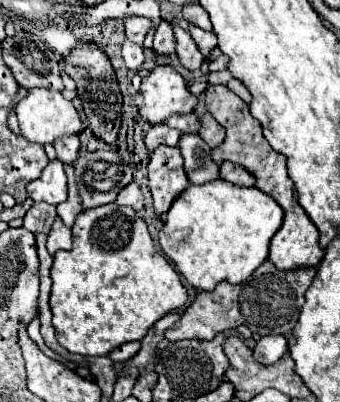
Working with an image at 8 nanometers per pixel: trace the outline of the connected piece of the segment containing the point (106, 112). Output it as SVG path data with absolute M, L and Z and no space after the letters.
M80 43L72 49L72 53L64 59L66 67L64 71L76 81L78 87L78 99L82 101L84 113L90 121L92 133L102 139L108 145L116 145L118 131L122 125L122 93L118 89L114 67L110 65L110 59L102 49L98 49L92 43Z

